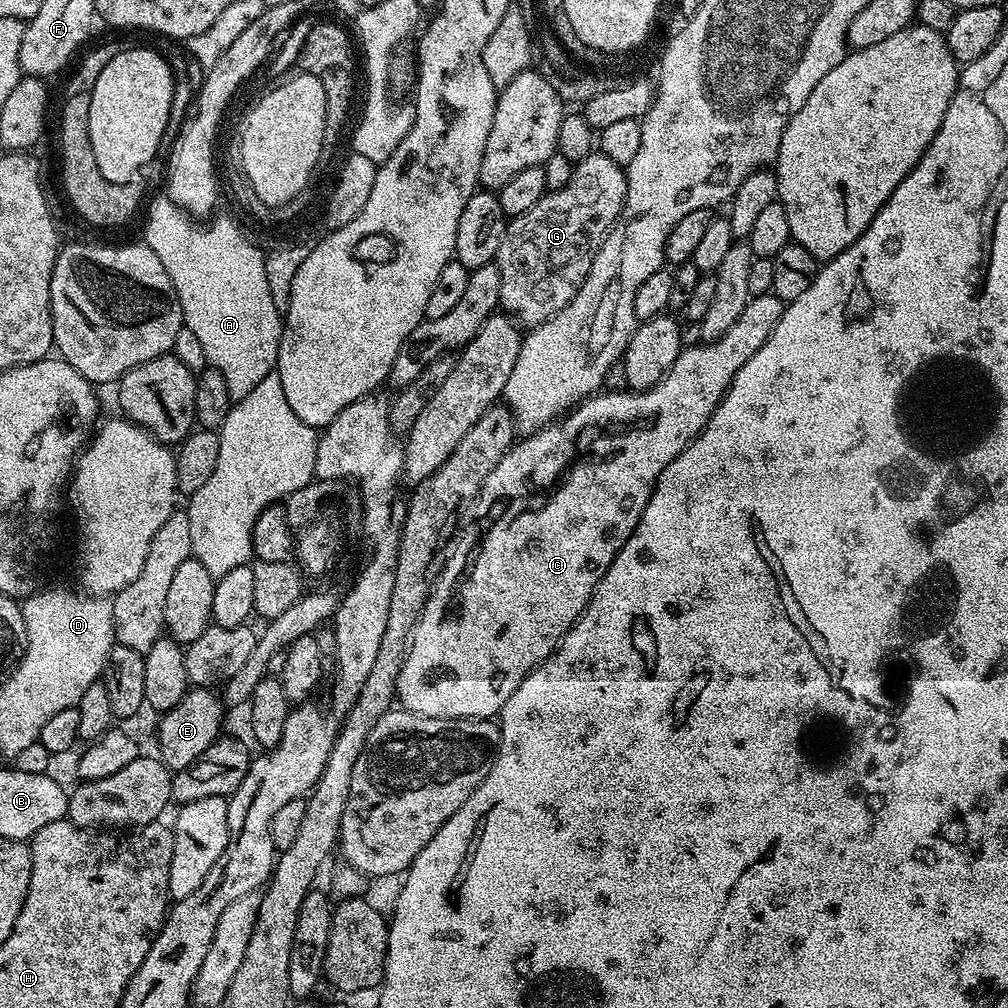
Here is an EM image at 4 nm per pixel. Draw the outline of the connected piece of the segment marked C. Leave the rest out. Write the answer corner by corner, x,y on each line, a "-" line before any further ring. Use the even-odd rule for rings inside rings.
771,292
753,296
749,299
746,310
738,314
738,322
734,322
717,340
696,342
693,348
681,347
678,358
670,366
668,373
653,388
623,390
624,392
600,390
595,395
582,400
563,418
557,418
532,435
525,435
513,443
498,462
498,466
494,466
479,496
471,505
472,521
465,528
463,525
459,529
455,537
456,545
454,540
451,545
452,553
449,554
440,577
437,580
435,577
434,587
429,591
428,600
424,603
422,614
414,626
408,642
408,652
404,656
402,670
398,674
396,683
396,700
401,709
443,720
483,720
495,717
500,708
506,706
510,694
518,690
521,682
528,677
528,673
554,652
564,635
576,625
585,606
590,602
592,592
598,586
602,574
606,574
606,570
638,526
640,512
646,506
652,487
658,482
662,470
666,470
666,466
670,466
670,462
674,462
674,458
678,458
678,454
682,454
688,443
703,430
706,422
714,414
714,410
720,405
725,392
732,385
732,379
736,377
738,370
742,370
748,359
758,354
758,350
762,350
766,338
770,338
774,326
778,326
782,318
785,307
785,301
779,300

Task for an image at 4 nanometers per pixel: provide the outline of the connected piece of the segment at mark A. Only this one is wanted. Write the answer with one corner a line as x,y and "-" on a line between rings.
180,208
178,210
146,210
142,240
143,243
148,245
150,250
154,250
154,254
158,254
158,262
162,262
166,274
170,274
170,282
174,282
174,290
178,294
178,302
182,306
184,327
194,330
198,342
202,342
202,346
206,349
206,358
209,365
218,369
222,374
222,378
226,378
226,390
230,390
233,401
237,401
246,398
246,394
250,394
250,390
254,390
254,386
258,386
258,382
262,382
262,378
266,378
266,374
270,374
275,369
278,350
280,349
280,335
284,333
284,325
282,323
282,315
277,307
274,306
269,283
266,280
265,253
261,250
259,252
244,237
243,230
230,217
219,216
217,215
215,218
209,219
207,222
197,222

